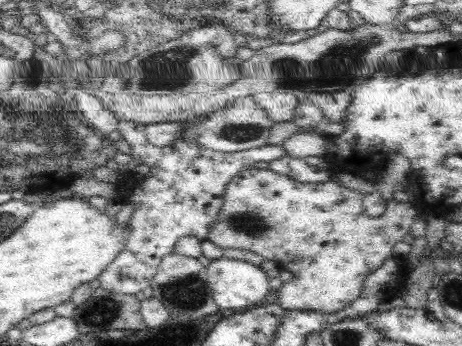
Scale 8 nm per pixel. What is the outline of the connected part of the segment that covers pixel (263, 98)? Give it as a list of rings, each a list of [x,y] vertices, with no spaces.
[[[257,92],[252,94],[253,98],[259,102],[259,106],[267,113],[267,118],[274,122],[292,121],[293,111],[301,100],[291,92]]]

